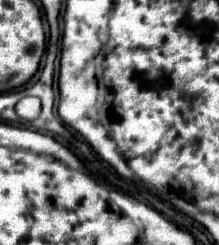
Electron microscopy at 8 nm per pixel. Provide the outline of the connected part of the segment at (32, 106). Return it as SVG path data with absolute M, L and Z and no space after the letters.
M24 97L16 105L16 113L24 121L34 121L40 115L40 99L38 97Z

